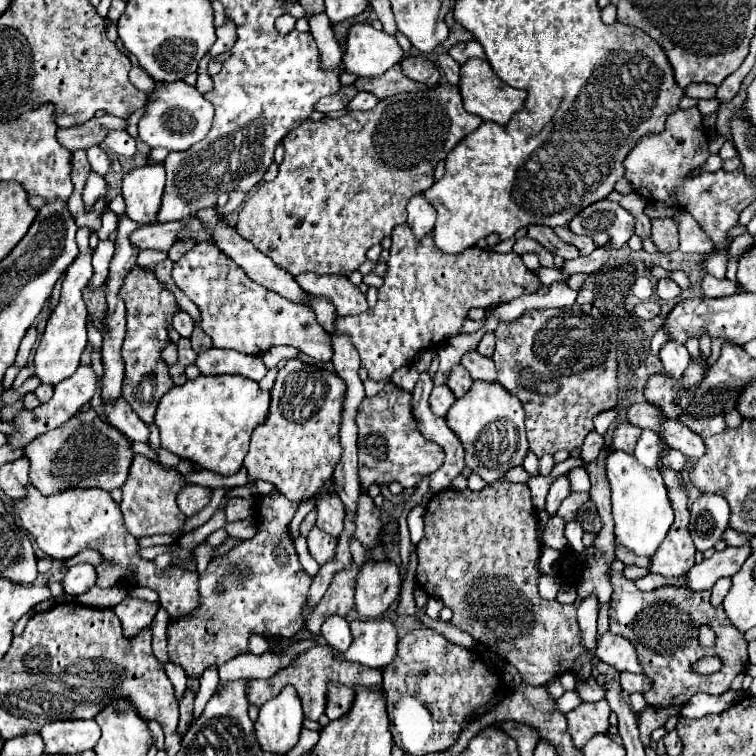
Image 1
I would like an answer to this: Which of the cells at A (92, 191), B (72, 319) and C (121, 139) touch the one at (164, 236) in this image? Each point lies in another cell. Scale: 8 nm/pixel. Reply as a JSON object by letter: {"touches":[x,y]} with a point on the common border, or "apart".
{"A":"apart","B":"apart","C":"apart"}

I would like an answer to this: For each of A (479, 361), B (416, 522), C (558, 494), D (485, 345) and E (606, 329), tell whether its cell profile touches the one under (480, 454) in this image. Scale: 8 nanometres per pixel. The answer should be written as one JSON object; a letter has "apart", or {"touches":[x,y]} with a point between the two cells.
{"A":{"touches":[485,381]},"B":"apart","C":"apart","D":"apart","E":{"touches":[522,407]}}

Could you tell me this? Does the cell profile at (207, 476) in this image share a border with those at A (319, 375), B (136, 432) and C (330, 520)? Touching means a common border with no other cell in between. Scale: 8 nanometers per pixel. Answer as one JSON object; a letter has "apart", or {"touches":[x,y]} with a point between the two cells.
{"A":{"touches":[246,473]},"B":"apart","C":"apart"}

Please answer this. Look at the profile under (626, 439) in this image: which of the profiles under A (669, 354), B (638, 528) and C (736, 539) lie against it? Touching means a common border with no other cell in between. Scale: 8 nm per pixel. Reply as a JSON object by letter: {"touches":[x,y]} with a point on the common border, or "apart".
{"A":"apart","B":{"touches":[621,450]},"C":"apart"}

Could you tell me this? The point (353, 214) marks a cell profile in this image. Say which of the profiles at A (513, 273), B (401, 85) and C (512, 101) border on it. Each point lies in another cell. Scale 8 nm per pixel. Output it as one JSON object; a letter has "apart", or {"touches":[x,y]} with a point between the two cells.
{"A":{"touches":[395,227]},"B":{"touches":[406,92]},"C":{"touches":[464,106]}}

